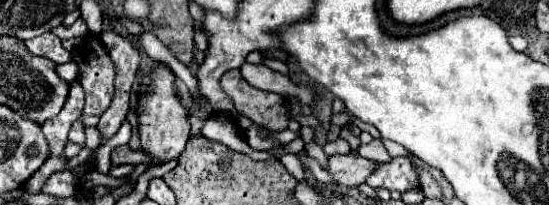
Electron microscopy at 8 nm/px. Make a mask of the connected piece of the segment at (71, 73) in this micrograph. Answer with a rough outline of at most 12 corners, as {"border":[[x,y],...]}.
{"border":[[75,61],[59,65],[57,73],[65,81],[77,79],[79,69]]}

